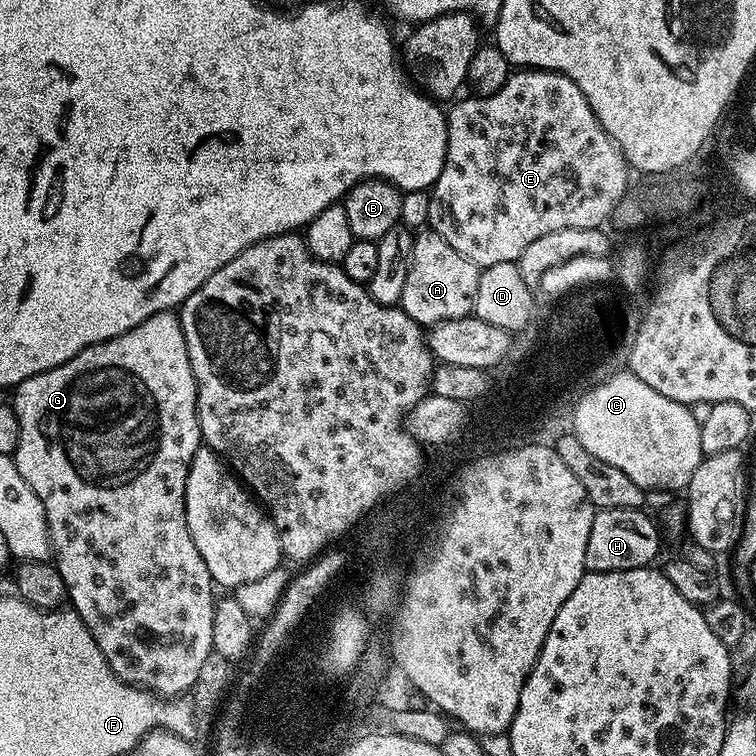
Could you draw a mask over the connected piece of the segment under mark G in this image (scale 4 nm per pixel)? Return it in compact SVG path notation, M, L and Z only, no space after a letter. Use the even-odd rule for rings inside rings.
M172 310L159 312L121 336L91 344L62 366L26 378L16 385L14 395L14 407L20 423L20 441L14 453L18 474L26 478L46 510L54 563L64 585L68 587L67 599L70 604L72 600L71 607L92 631L98 650L102 650L106 662L123 684L131 684L133 688L141 688L160 698L180 698L183 692L191 693L202 664L212 653L216 600L212 596L212 575L210 570L206 570L206 562L202 562L202 554L198 554L198 546L194 546L194 538L190 538L190 526L186 522L184 491L188 467L196 451L202 447L202 437L196 417L196 379L190 366L190 354L186 350L184 327L180 325L179 315Z

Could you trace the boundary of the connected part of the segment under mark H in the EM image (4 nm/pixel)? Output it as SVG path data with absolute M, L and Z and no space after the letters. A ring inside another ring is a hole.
M601 508L590 526L590 538L586 538L585 569L589 572L621 572L646 568L660 552L662 532L657 521L638 508Z

